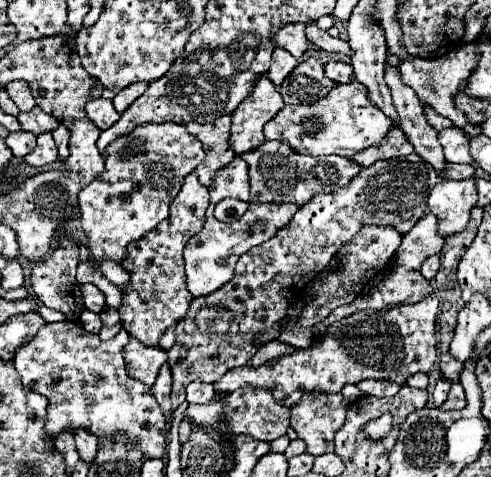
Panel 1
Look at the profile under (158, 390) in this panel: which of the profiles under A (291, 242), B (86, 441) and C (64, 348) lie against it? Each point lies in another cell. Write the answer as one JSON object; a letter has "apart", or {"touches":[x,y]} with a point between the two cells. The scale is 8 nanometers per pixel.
{"A":{"touches":[171,386]},"B":"apart","C":{"touches":[158,404]}}

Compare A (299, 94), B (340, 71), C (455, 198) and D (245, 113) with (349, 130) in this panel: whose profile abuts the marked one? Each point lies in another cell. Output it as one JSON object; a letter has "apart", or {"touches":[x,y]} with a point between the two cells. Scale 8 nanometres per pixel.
{"A":{"touches":[313,102]},"B":{"touches":[346,81]},"C":"apart","D":{"touches":[269,120]}}

